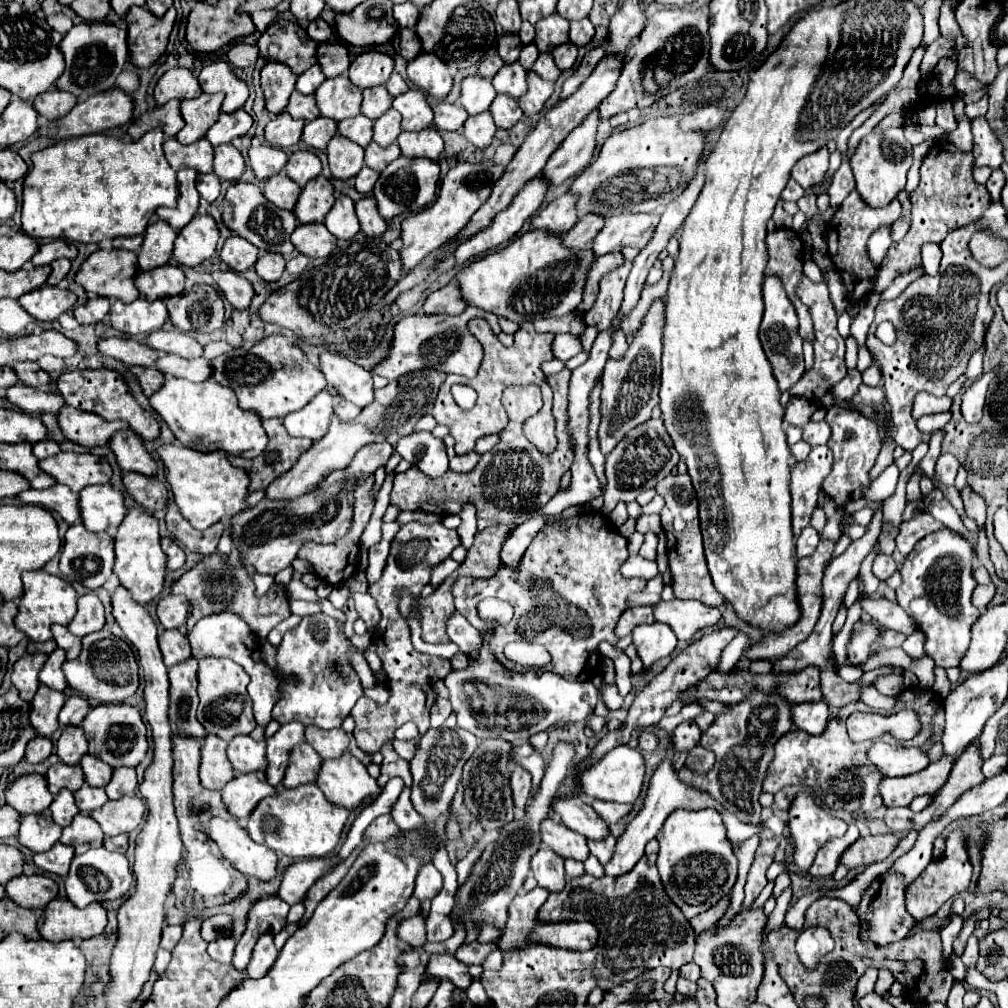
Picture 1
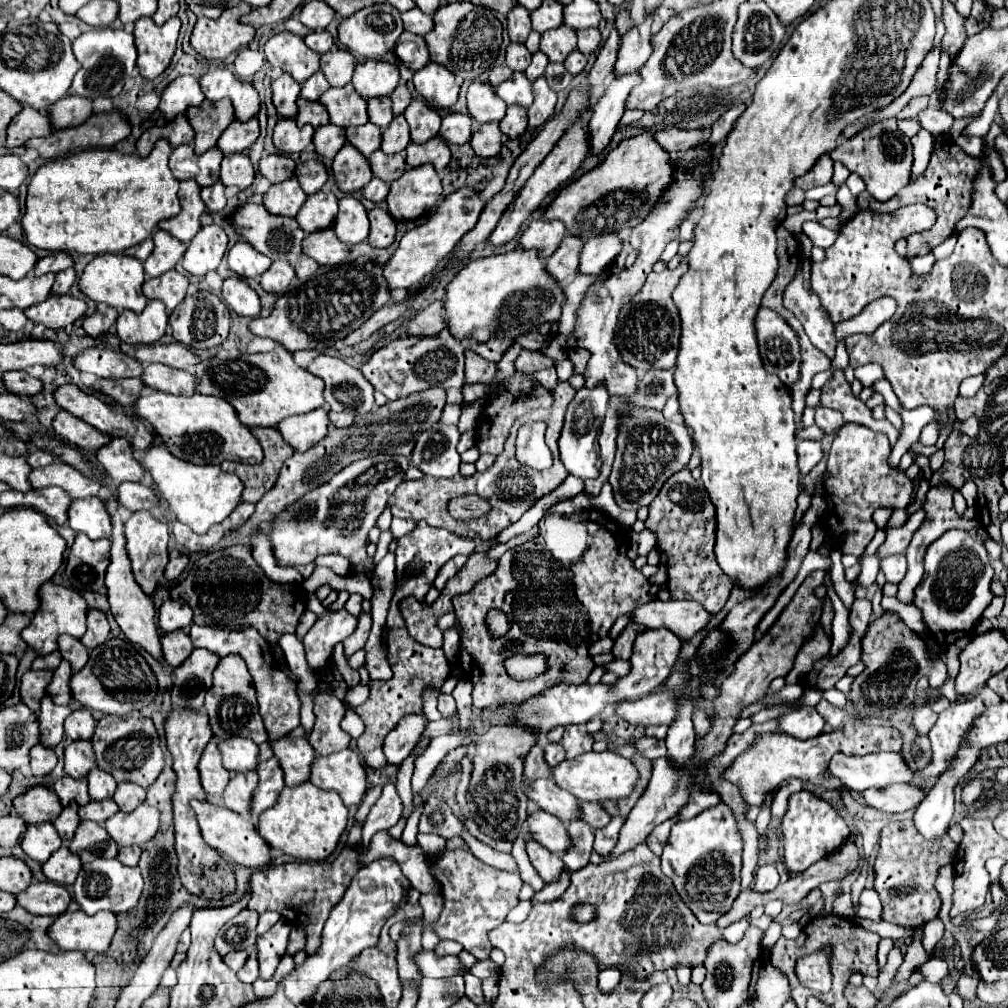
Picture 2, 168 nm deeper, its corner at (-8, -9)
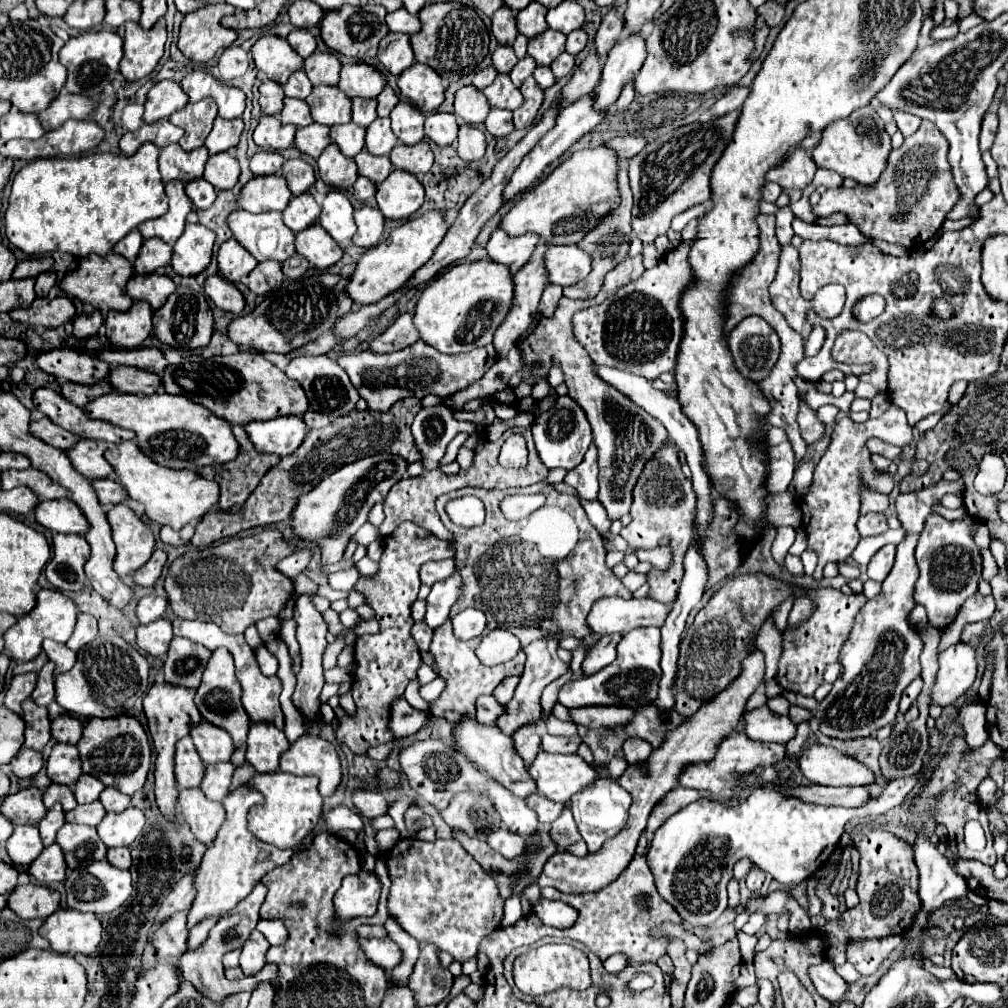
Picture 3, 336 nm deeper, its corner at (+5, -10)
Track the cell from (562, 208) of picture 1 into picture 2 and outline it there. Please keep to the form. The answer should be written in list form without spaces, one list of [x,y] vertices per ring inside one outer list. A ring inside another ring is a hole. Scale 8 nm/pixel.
[[[531,221],[529,227],[523,231],[519,243],[525,249],[539,249],[539,257],[551,257],[559,247],[559,241],[565,237],[567,229],[561,221]]]

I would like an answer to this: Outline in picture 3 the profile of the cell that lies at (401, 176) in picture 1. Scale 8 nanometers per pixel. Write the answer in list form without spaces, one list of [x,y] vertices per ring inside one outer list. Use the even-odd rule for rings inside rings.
[[[394,170],[376,192],[378,208],[390,220],[406,220],[424,204],[424,186],[410,172]]]

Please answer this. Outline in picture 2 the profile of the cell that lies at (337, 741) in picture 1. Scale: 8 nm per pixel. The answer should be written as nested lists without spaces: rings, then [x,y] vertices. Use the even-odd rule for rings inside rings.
[[[321,683],[323,693],[315,697],[315,727],[309,735],[311,747],[317,751],[317,755],[331,755],[337,751],[343,751],[349,747],[351,737],[341,729],[341,719],[345,715],[345,705],[329,695],[327,683]]]

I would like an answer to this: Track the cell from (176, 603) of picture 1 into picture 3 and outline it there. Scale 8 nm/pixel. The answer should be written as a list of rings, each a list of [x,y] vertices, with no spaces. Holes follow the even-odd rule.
[[[154,594],[140,598],[136,604],[136,616],[138,616],[140,624],[150,624],[150,622],[162,618],[164,610],[166,610],[166,600],[160,596],[154,596]]]

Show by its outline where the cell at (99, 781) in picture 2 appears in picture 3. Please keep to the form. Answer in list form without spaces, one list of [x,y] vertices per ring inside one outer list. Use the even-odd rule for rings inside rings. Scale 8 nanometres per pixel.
[[[82,774],[74,786],[74,796],[78,800],[78,804],[88,804],[88,802],[94,802],[100,798],[100,792],[104,790],[104,784],[90,776],[90,774]]]

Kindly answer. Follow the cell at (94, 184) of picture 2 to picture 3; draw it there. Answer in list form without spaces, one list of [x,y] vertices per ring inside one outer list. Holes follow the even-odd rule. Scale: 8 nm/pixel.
[[[146,142],[134,156],[86,154],[76,158],[46,158],[28,162],[14,176],[8,208],[4,214],[4,234],[8,242],[28,256],[48,254],[54,250],[68,252],[72,256],[88,256],[90,252],[106,256],[112,246],[138,224],[166,214],[168,198],[158,172],[158,154],[160,150]]]

